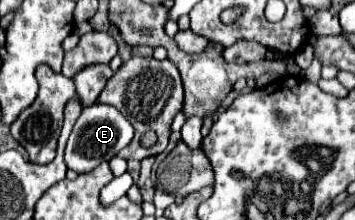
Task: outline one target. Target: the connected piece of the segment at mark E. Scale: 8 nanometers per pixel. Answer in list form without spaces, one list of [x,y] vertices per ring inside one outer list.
[[[93,103],[89,107],[83,107],[77,123],[73,125],[67,147],[65,147],[67,169],[73,169],[77,173],[85,173],[85,171],[95,169],[103,161],[111,161],[123,147],[127,147],[131,143],[133,133],[135,133],[135,129],[129,123],[129,119],[123,113],[119,113],[115,107],[101,105],[101,103]]]

